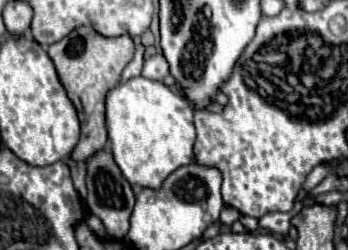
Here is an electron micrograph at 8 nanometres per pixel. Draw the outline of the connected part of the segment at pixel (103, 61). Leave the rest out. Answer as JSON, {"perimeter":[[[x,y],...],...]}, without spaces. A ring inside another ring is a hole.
{"perimeter":[[[76,27],[76,31],[68,33],[64,39],[52,43],[48,47],[48,55],[54,61],[60,81],[66,87],[82,123],[82,135],[76,149],[72,151],[72,159],[86,161],[106,145],[106,93],[118,85],[122,69],[132,61],[134,41],[130,35],[108,39],[104,35],[96,35],[92,27]]]}

